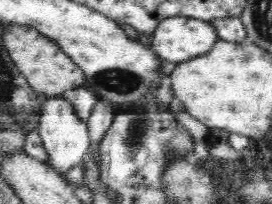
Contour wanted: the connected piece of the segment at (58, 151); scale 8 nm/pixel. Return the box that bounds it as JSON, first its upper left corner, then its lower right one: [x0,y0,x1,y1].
[36,94,90,175]

